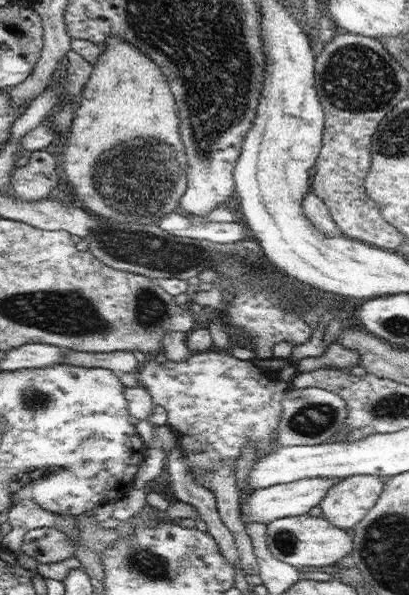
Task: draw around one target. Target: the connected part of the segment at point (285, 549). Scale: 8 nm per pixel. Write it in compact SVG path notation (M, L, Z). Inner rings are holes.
M308 512L268 523L265 535L269 552L293 567L335 565L350 558L350 552L353 551L353 536L349 535L348 530L333 525L324 517L309 515Z

